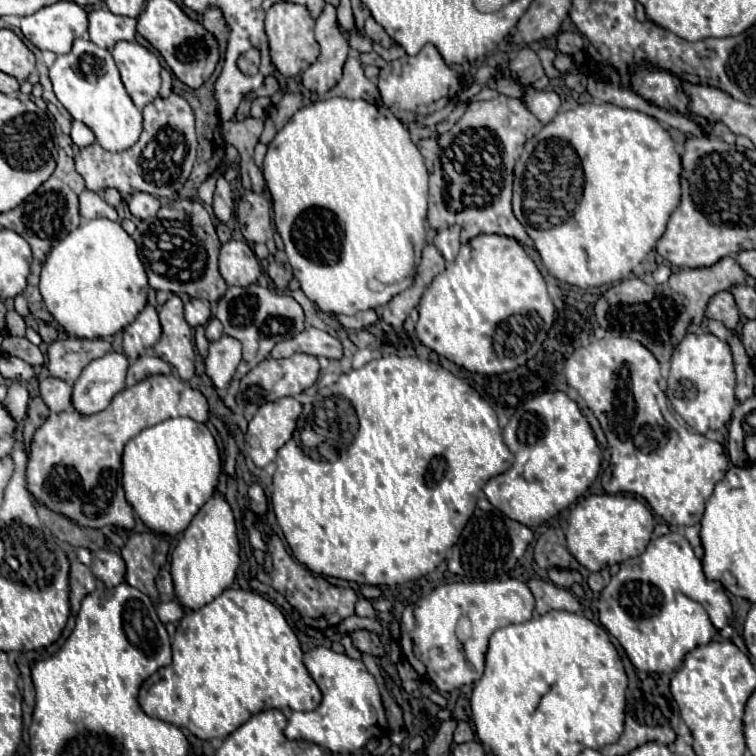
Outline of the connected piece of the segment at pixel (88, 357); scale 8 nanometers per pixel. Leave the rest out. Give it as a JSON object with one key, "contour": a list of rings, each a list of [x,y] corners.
{"contour":[[[69,336],[67,340],[57,340],[49,346],[47,356],[49,356],[49,372],[55,378],[61,378],[69,384],[73,384],[81,370],[95,358],[105,356],[111,352],[111,344],[103,338],[95,340],[81,340],[75,336]]]}

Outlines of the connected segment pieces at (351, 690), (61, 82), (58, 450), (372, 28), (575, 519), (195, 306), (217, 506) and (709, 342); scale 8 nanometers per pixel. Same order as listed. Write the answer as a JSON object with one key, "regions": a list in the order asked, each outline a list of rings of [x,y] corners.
{"regions":[[[[315,648],[305,654],[305,666],[323,692],[323,700],[313,712],[293,712],[285,728],[289,740],[307,740],[335,754],[351,754],[387,728],[377,682],[361,660],[353,660],[347,654],[337,654],[329,648]]],[[[77,38],[69,54],[57,56],[55,64],[49,68],[49,78],[53,82],[57,100],[75,120],[87,124],[93,130],[97,142],[105,150],[121,152],[137,142],[143,126],[143,116],[127,94],[109,50],[95,46],[91,40]]],[[[177,374],[149,376],[125,392],[119,392],[109,408],[85,416],[71,408],[69,412],[51,414],[41,428],[35,430],[25,482],[33,500],[57,514],[67,516],[81,528],[117,526],[133,530],[135,514],[125,500],[121,486],[121,454],[123,446],[143,428],[159,424],[175,416],[189,416],[197,422],[207,422],[209,406],[199,390],[189,388]]],[[[367,18],[367,22],[365,22],[365,32],[367,32],[367,36],[369,36],[373,42],[379,42],[379,44],[385,46],[385,48],[389,48],[389,46],[395,44],[393,38],[383,30],[383,26],[379,26],[373,18]]],[[[597,494],[581,498],[569,514],[567,548],[581,566],[591,572],[599,572],[611,564],[619,564],[627,558],[641,556],[645,552],[653,532],[653,514],[637,498],[623,494]]],[[[191,298],[187,304],[185,304],[185,320],[191,328],[197,328],[197,326],[205,326],[211,318],[211,310],[209,310],[209,304],[199,300],[199,298]]],[[[219,492],[197,512],[171,554],[171,576],[175,598],[183,610],[197,610],[215,600],[235,580],[239,568],[239,540],[233,512]]],[[[687,334],[671,356],[671,370],[667,382],[667,398],[675,412],[699,434],[707,430],[721,430],[729,420],[735,397],[736,375],[729,346],[713,334]]]]}

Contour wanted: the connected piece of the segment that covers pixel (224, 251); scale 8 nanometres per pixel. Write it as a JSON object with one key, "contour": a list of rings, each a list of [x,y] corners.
{"contour":[[[229,240],[221,246],[219,270],[229,286],[249,286],[257,282],[261,266],[253,250],[245,242]]]}

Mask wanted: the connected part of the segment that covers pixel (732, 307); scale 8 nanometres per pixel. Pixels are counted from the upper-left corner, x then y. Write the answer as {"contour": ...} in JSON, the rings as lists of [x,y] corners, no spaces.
{"contour":[[[719,292],[719,294],[715,294],[711,298],[711,302],[709,302],[709,306],[707,306],[707,314],[705,316],[721,320],[729,330],[735,330],[737,322],[741,320],[739,308],[737,308],[731,292]]]}

